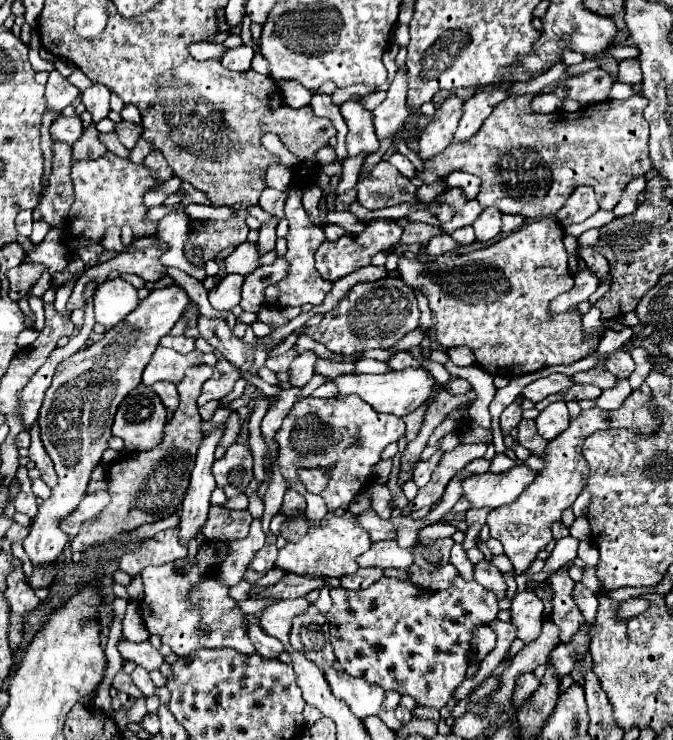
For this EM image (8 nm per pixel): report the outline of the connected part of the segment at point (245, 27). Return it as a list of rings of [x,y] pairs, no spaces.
[[[244,16],[244,20],[242,20],[242,42],[246,44],[246,46],[250,46],[250,48],[254,48],[256,52],[260,52],[260,46],[252,40],[252,34],[250,34],[250,18],[248,16]]]

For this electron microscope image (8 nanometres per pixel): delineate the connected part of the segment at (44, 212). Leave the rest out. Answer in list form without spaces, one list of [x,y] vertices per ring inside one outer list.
[[[54,144],[52,150],[52,174],[48,178],[42,202],[38,204],[38,208],[34,208],[34,220],[46,220],[50,226],[60,226],[72,206],[72,148],[68,144]]]

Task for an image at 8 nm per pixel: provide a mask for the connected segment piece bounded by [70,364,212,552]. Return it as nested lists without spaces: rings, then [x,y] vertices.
[[[202,364],[198,368],[188,368],[184,380],[178,384],[180,406],[174,412],[172,420],[164,428],[164,438],[158,446],[148,452],[132,452],[108,468],[108,492],[118,496],[112,504],[98,516],[98,520],[84,522],[78,536],[70,542],[72,552],[86,552],[102,546],[108,540],[116,540],[120,534],[126,534],[142,524],[154,524],[166,516],[172,516],[180,510],[180,504],[188,492],[190,470],[196,460],[196,450],[202,440],[202,418],[198,414],[198,396],[202,384],[212,376],[212,368]]]

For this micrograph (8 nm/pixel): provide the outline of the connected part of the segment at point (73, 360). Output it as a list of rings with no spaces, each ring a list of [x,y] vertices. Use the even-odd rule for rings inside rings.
[[[170,284],[162,290],[152,290],[150,296],[144,298],[130,316],[116,324],[116,328],[108,330],[102,340],[82,348],[58,364],[38,416],[42,442],[56,466],[58,484],[52,488],[52,496],[40,504],[30,526],[30,534],[24,540],[24,550],[34,566],[58,562],[70,540],[60,524],[86,496],[90,474],[100,464],[102,454],[108,448],[108,438],[112,436],[110,428],[118,404],[130,390],[140,386],[142,372],[158,348],[160,338],[172,330],[188,304],[190,296],[182,286]]]

